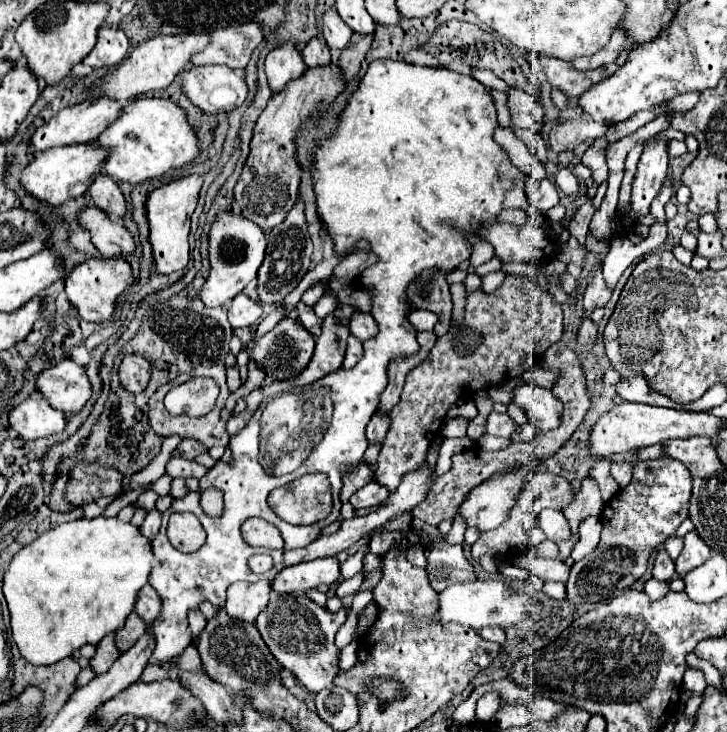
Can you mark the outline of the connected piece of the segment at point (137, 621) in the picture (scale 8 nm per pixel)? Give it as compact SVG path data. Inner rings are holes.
M136 611L130 613L126 625L116 631L116 647L120 651L130 649L144 635L144 631L146 631L146 623L140 619L140 615Z

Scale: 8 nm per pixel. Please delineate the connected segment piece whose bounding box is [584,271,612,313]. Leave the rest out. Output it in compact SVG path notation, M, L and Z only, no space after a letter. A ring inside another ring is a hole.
M596 271L594 275L594 281L586 287L586 301L588 301L588 313L594 311L596 307L604 307L608 301L610 301L610 295L612 291L606 287L604 279L602 279L602 271Z

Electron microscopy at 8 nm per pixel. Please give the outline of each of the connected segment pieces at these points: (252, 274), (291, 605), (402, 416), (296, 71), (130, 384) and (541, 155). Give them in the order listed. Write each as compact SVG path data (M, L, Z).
M232 211L220 213L210 229L210 275L200 291L206 307L220 307L230 303L250 281L256 279L256 271L264 261L266 239L262 229L246 217L234 215Z
M272 593L268 607L256 619L256 627L262 633L262 639L266 641L272 655L278 659L278 663L292 671L308 691L318 693L322 689L332 689L334 679L342 673L342 669L338 667L340 649L334 643L334 635L344 621L346 609L332 613L316 605L304 593Z
M508 275L494 293L482 293L478 289L470 293L466 301L468 303L464 323L450 327L446 335L438 337L438 345L430 351L430 357L408 373L400 403L390 411L390 429L386 441L382 443L378 467L374 471L374 481L384 485L390 493L394 493L398 481L402 481L402 475L416 471L424 463L426 449L430 447L432 439L440 433L440 427L446 419L446 411L460 399L464 389L490 389L498 383L504 383L506 377L514 379L522 375L526 369L534 369L542 359L544 351L562 337L562 307L550 295L546 295L534 279Z
M290 43L278 47L266 57L266 75L272 93L280 93L290 81L306 73L306 63L300 57L300 51Z
M126 355L118 373L122 387L130 393L138 393L146 387L146 381L150 379L150 363L140 355Z
M516 128L514 133L516 133L524 143L526 143L526 146L533 155L536 155L542 163L546 163L546 159L548 159L548 157L546 157L546 145L541 135L533 134L526 129L520 128Z

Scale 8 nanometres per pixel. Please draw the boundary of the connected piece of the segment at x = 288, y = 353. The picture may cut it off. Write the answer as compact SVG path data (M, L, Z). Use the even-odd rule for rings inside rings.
M286 317L272 331L258 337L254 347L248 349L248 361L258 363L266 375L274 377L274 381L290 381L296 379L310 363L314 355L314 335L302 327L298 319Z

